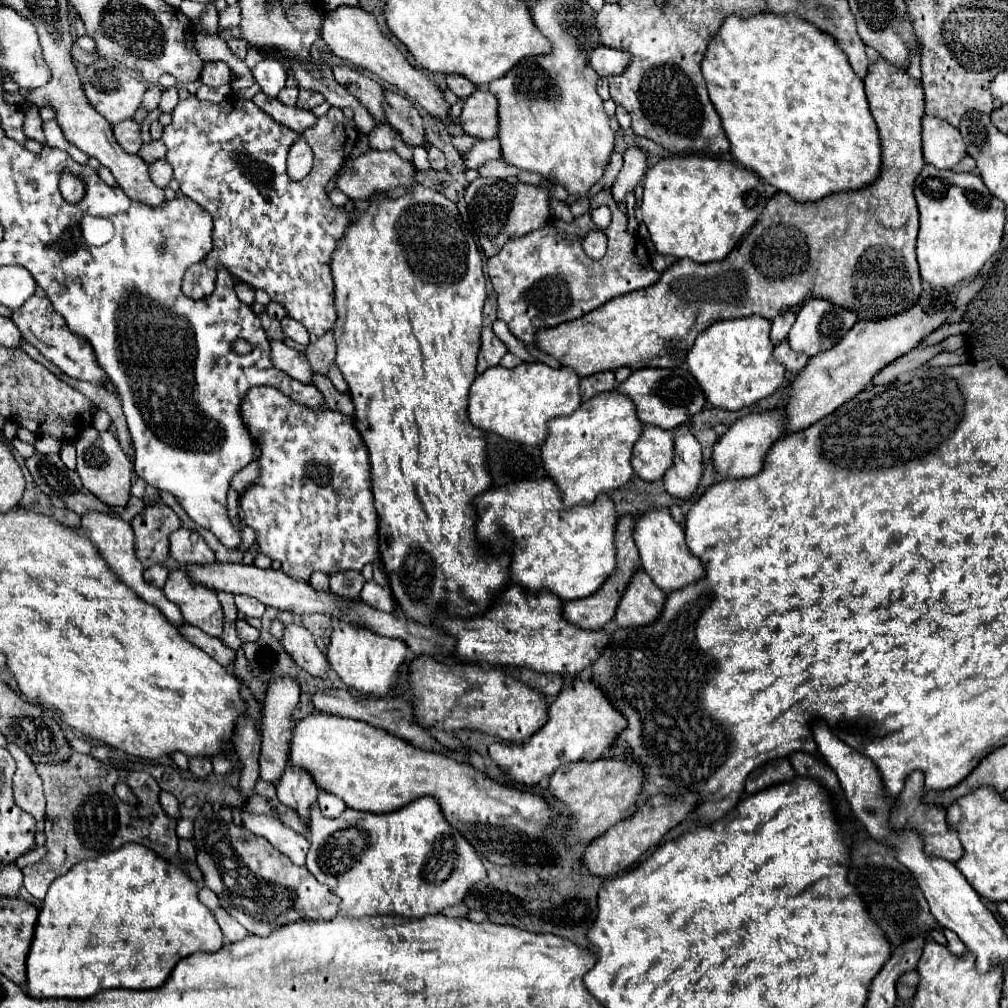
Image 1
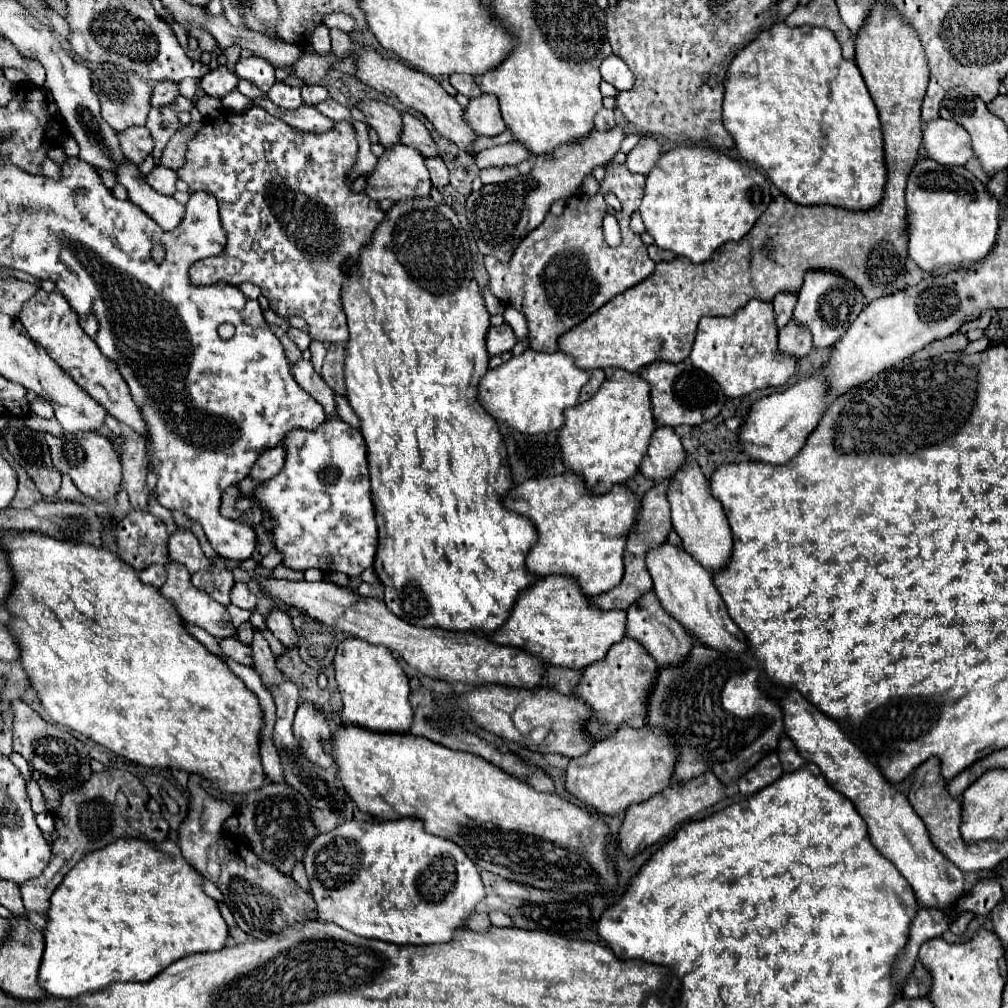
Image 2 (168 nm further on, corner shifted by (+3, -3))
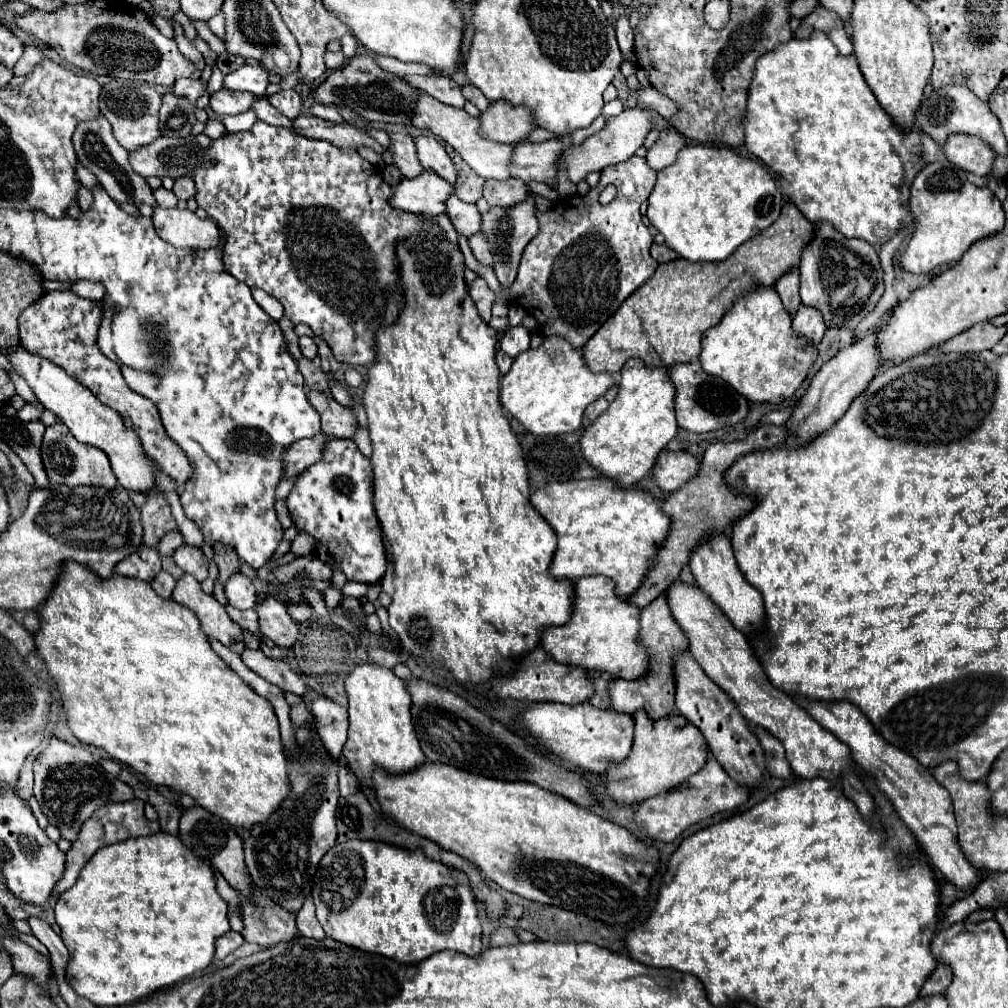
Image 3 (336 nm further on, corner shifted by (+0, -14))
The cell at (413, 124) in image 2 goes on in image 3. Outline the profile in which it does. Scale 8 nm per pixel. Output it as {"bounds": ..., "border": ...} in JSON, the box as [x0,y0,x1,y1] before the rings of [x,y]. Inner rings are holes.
{"bounds":[414,135,456,185],"border":[[[420,135],[420,137],[414,137],[414,143],[416,143],[416,151],[418,151],[418,159],[420,159],[422,167],[436,171],[442,179],[446,179],[448,183],[454,185],[456,169],[454,169],[452,159],[440,145],[440,141],[430,135]]]}

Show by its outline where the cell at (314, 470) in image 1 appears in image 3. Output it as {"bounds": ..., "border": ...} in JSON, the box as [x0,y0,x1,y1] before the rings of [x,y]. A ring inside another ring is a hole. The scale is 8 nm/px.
{"bounds":[286,439,386,585],"border":[[[328,439],[322,459],[298,475],[286,507],[294,527],[314,537],[320,561],[340,569],[348,581],[374,585],[386,571],[382,529],[372,505],[372,465],[352,439]]]}

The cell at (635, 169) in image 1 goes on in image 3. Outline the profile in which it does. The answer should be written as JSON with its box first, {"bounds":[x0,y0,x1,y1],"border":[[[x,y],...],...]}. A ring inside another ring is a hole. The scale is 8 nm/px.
{"bounds":[646,127,686,171],"border":[[[664,127],[660,131],[658,141],[648,149],[646,163],[654,171],[660,171],[660,169],[668,167],[672,161],[676,161],[676,155],[684,145],[686,145],[686,141],[684,141],[684,137],[680,137],[680,133],[676,133],[672,127]]]}

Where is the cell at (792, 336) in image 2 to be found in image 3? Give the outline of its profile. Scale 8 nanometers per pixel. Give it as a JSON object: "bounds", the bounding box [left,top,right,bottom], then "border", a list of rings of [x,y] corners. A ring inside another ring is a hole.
{"bounds":[792,307,826,345],"border":[[[800,307],[798,313],[792,319],[792,329],[796,331],[798,337],[802,337],[804,341],[818,345],[826,333],[824,321],[820,319],[818,311],[812,311],[812,307]]]}

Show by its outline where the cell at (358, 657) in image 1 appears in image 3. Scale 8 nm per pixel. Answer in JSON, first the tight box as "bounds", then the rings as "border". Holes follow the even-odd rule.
{"bounds":[344,663,424,787],"border":[[[376,663],[356,665],[354,671],[344,681],[348,695],[348,741],[344,745],[344,759],[348,767],[360,777],[360,781],[372,787],[372,769],[382,767],[390,773],[404,773],[424,763],[424,753],[420,751],[414,727],[406,683],[396,677],[388,667]]]}

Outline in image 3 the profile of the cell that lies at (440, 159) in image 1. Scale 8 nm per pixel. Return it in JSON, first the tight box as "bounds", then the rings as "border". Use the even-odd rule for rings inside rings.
{"bounds":[446,195,480,237],"border":[[[450,195],[446,199],[446,213],[458,233],[470,237],[480,231],[480,213],[476,205],[468,205],[460,201],[456,195]]]}

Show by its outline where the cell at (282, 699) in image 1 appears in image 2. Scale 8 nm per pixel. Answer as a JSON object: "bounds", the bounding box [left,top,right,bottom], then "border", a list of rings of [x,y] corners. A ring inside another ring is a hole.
{"bounds":[251,628,287,684],"border":[[[253,628],[253,630],[255,630],[253,644],[251,644],[251,648],[253,648],[253,660],[255,660],[253,668],[255,668],[257,674],[261,676],[263,684],[279,684],[279,682],[287,680],[287,678],[283,676],[283,672],[275,666],[275,656],[273,656],[267,640],[263,638],[261,630],[259,630],[259,628]]]}

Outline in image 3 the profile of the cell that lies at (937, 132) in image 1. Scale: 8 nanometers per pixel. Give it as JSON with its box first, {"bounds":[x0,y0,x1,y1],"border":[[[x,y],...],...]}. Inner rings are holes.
{"bounds":[942,135,994,177],"border":[[[950,135],[942,147],[944,157],[956,167],[984,177],[988,167],[992,167],[994,155],[988,145],[972,135]]]}

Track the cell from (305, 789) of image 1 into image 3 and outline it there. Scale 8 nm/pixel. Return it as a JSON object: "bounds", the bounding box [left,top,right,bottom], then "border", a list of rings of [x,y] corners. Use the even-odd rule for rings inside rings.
{"bounds":[310,695,348,761],"border":[[[320,695],[318,699],[314,699],[310,711],[314,717],[314,725],[316,725],[316,733],[320,737],[320,743],[324,745],[330,759],[338,761],[342,747],[346,743],[346,731],[348,731],[346,709],[336,705],[328,697]]]}

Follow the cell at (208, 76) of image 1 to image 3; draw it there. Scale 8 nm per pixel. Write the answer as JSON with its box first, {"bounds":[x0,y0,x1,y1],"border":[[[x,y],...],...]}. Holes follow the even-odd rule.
{"bounds":[210,89,254,115],"border":[[[220,89],[214,95],[210,95],[210,107],[216,115],[236,115],[236,113],[244,113],[252,107],[254,95],[242,93],[242,91],[228,91],[228,89]]]}

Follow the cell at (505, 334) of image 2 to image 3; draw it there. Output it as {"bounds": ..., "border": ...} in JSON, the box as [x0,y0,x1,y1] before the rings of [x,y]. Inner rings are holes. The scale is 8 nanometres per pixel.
{"bounds":[500,325,530,357],"border":[[[516,325],[516,327],[510,327],[504,337],[500,339],[500,351],[506,353],[508,357],[518,357],[522,351],[526,351],[530,347],[530,333],[522,327],[522,325]]]}

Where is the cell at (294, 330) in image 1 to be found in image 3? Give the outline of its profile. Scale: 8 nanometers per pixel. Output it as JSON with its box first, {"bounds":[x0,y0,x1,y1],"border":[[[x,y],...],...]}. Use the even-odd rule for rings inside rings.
{"bounds":[300,337,318,359],"border":[[[300,337],[300,351],[306,359],[314,359],[318,349],[316,349],[316,343],[312,337]]]}

